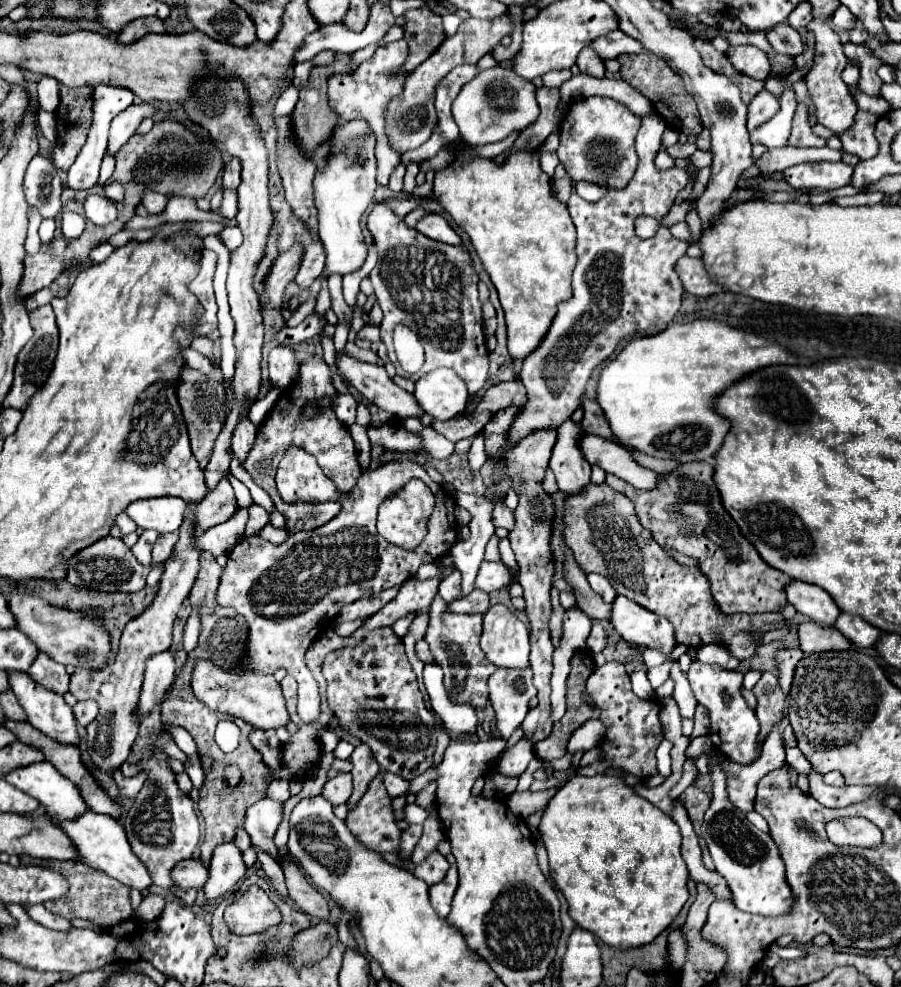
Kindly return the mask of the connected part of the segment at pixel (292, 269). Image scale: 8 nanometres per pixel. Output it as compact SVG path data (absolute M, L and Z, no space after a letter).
M300 243L292 245L288 251L280 253L280 257L276 259L276 263L266 279L266 295L262 301L262 305L266 309L278 309L282 305L282 299L280 299L282 291L290 281L294 281L298 269L300 269L302 257L304 257L304 249Z

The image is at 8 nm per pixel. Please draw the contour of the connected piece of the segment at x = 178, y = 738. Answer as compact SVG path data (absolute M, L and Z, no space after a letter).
M164 723L164 729L170 729L170 733L174 735L176 745L178 745L186 755L194 755L194 753L196 753L196 743L194 743L192 735L190 735L186 729L182 729L182 727L178 727L178 725L170 725L170 723Z

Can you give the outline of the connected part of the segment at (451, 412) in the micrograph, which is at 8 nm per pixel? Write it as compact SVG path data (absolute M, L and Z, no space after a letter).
M434 369L426 373L418 383L414 397L420 407L438 421L448 421L458 413L464 413L468 403L468 389L462 377L450 369Z

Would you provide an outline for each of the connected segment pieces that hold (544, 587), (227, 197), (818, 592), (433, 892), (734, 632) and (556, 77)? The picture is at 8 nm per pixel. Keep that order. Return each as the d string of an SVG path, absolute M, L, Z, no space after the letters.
M556 429L550 431L534 431L534 435L526 435L522 443L514 443L514 447L506 449L506 455L502 455L504 469L508 477L520 477L522 485L518 485L514 491L518 493L518 507L514 509L514 519L516 525L510 531L508 539L512 543L512 551L516 555L520 575L518 583L524 589L524 599L526 599L526 613L530 619L530 665L534 671L534 687L538 689L538 707L532 709L524 723L524 737L530 739L532 743L538 743L546 737L550 737L552 731L552 719L550 719L550 675L552 675L552 651L554 645L550 641L550 631L548 631L548 617L552 613L550 607L550 589L552 589L552 577L554 577L554 555L550 549L550 537L552 537L552 523L554 523L554 503L552 497L542 489L542 479L552 455L552 447L556 443Z
M226 189L224 191L224 199L222 199L222 205L220 205L220 215L222 217L236 217L238 213L238 197L236 197L236 191L234 189Z
M792 581L786 585L786 597L796 607L796 611L810 617L818 625L834 625L838 613L842 613L834 599L818 585Z
M452 865L446 873L446 877L432 885L430 887L430 901L432 901L432 907L438 911L440 917L446 917L450 913L450 905L452 905L452 897L454 897L454 891L458 887L458 869L456 865Z
M606 483L588 487L568 497L566 501L566 543L574 551L576 563L586 573L598 573L610 581L618 595L624 595L652 613L664 615L676 629L678 643L686 643L692 649L720 641L730 647L738 659L748 659L756 653L760 639L750 635L750 629L758 629L766 623L780 623L780 613L762 615L724 615L714 607L714 597L708 579L700 569L690 569L666 555L666 551L652 539L650 531L638 523L634 505L626 495L610 489Z
M550 71L542 77L546 87L560 87L566 79L570 79L570 71Z

